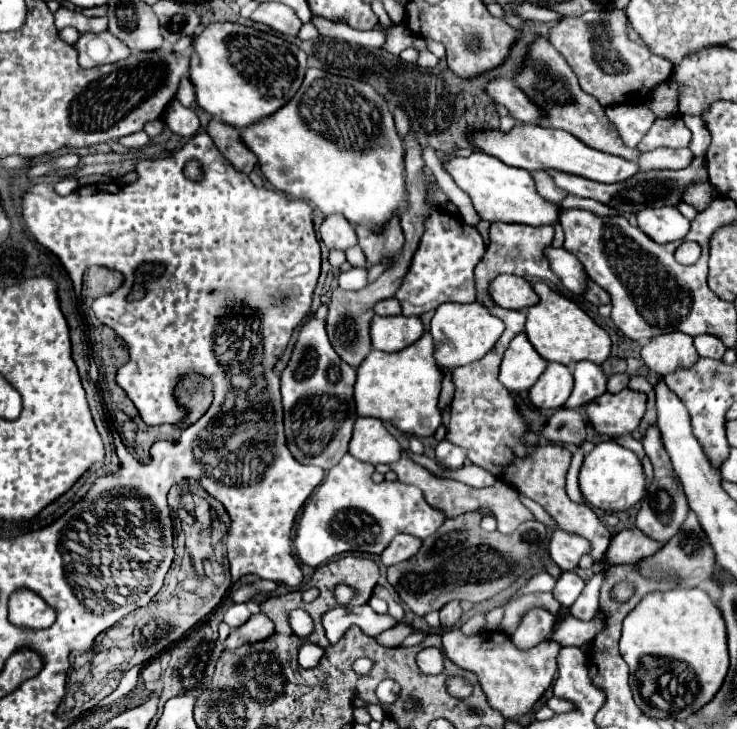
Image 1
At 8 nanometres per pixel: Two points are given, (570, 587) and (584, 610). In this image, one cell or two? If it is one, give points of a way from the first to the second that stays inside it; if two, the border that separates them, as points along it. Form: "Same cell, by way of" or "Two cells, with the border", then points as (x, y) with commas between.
Two cells, with the border (570, 607), (576, 602), (576, 599), (580, 596), (580, 593), (584, 590), (585, 583)

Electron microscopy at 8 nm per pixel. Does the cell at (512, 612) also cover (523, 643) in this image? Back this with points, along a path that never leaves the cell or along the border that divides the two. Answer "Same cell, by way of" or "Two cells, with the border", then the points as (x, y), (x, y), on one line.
Two cells, with the border (511, 636), (516, 632), (524, 615), (530, 609), (545, 609), (555, 616)

